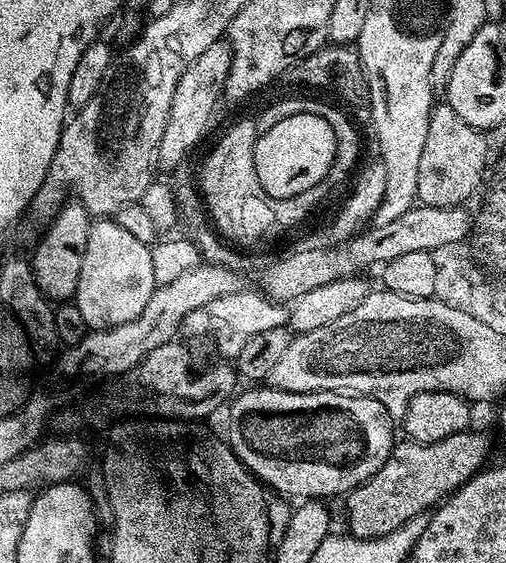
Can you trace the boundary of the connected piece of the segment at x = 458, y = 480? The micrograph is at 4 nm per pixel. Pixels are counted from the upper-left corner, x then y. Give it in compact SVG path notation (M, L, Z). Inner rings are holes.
M474 431L457 432L440 442L431 444L421 444L412 439L407 439L406 444L395 443L384 466L380 466L380 470L376 470L376 474L364 481L359 488L354 488L353 491L347 493L345 500L347 500L349 533L358 540L375 540L377 536L387 536L392 530L404 526L408 518L416 518L429 513L446 497L464 487L473 476L483 471L487 463L485 462L486 455L490 452L489 438L482 432Z

